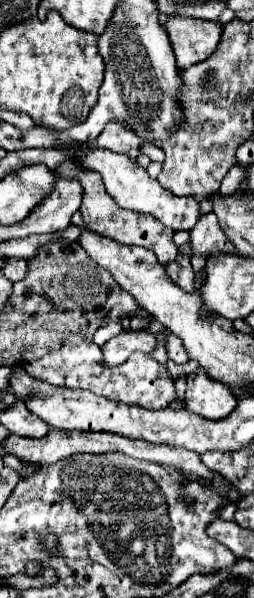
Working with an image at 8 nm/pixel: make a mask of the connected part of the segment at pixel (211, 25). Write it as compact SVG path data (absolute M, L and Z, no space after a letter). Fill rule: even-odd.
M171 17L167 19L167 33L175 49L177 67L185 69L205 61L217 49L223 25L219 21Z

